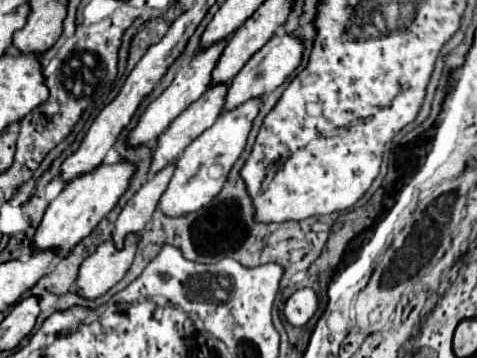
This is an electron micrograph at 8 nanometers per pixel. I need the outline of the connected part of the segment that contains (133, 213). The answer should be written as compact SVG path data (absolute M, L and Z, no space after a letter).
M167 164L161 172L151 176L137 192L135 196L125 204L121 210L117 222L115 222L115 232L113 232L113 242L117 248L123 246L123 238L129 232L141 232L145 224L151 220L157 200L165 192L169 184L169 176L173 176L173 164Z

